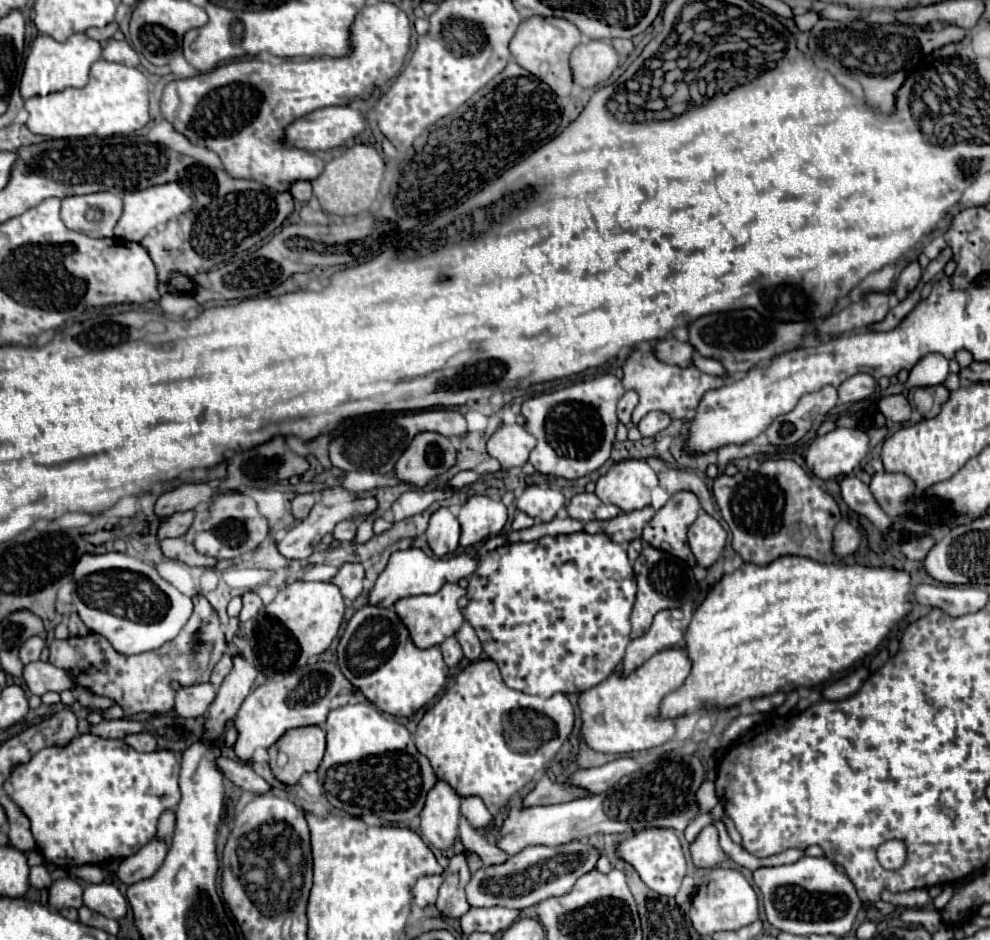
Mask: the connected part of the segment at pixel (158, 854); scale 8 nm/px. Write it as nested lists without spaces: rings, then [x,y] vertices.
[[[153,838],[137,854],[121,860],[121,864],[117,868],[117,878],[121,882],[125,882],[127,886],[141,882],[145,878],[151,878],[163,864],[163,860],[167,856],[167,848],[169,848],[169,842]]]

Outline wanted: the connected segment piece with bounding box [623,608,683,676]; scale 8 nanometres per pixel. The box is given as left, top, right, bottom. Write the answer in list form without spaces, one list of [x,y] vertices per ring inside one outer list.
[[[675,608],[659,612],[651,628],[643,636],[629,642],[627,654],[623,658],[623,676],[629,676],[633,670],[637,670],[637,666],[647,662],[653,654],[671,646],[679,646],[683,640],[683,632],[677,626],[677,622],[681,618],[683,618],[681,610]]]

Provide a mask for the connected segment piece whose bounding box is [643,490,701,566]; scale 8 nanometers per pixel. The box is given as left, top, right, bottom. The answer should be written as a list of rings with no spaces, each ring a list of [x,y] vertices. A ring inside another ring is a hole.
[[[681,490],[671,496],[671,500],[651,518],[643,530],[643,540],[655,548],[661,548],[663,542],[671,544],[671,554],[685,560],[689,566],[695,566],[693,552],[687,544],[687,530],[695,522],[701,504],[695,494]],[[679,502],[679,508],[675,506]]]

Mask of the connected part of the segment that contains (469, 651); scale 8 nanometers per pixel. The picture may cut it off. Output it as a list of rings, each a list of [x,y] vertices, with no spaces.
[[[465,622],[461,626],[461,630],[457,632],[457,640],[459,640],[459,644],[461,644],[463,652],[465,652],[465,658],[477,660],[481,656],[481,642],[479,642],[475,630],[469,626],[469,622]]]

